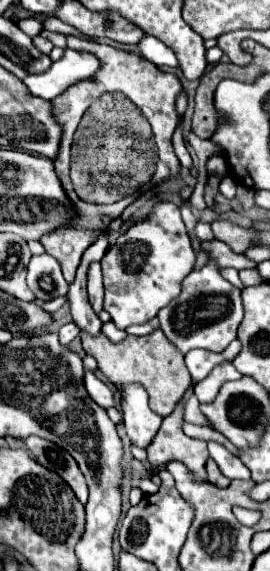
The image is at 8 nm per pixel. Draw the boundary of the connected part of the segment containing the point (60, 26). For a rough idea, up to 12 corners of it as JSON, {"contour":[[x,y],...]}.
{"contour":[[52,16],[44,20],[45,30],[74,35],[92,40],[80,34],[74,27]]}

